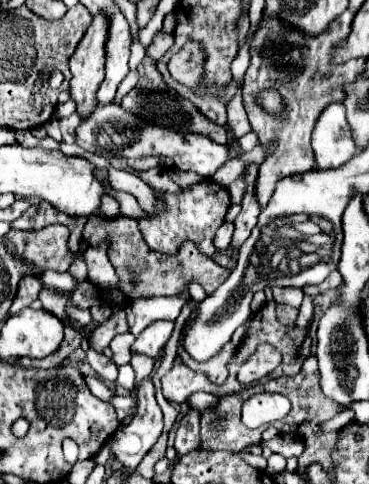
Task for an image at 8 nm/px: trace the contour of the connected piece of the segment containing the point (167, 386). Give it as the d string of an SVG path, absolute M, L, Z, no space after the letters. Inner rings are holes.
M174 361L170 373L162 377L162 393L170 403L184 403L188 397L196 391L206 391L214 395L224 395L224 393L234 393L238 391L238 379L236 371L230 371L230 377L224 385L212 383L204 373L196 373L188 369L182 361Z

